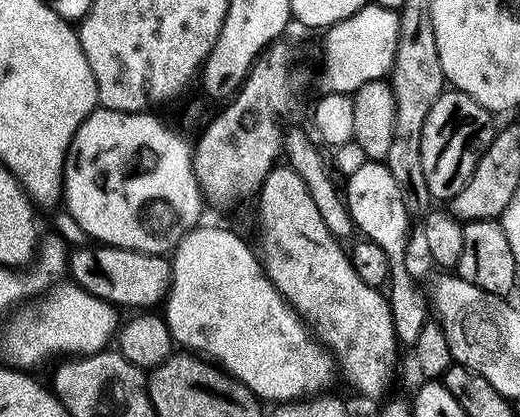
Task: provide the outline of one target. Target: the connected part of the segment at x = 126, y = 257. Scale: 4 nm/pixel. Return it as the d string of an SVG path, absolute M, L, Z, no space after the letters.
M104 244L94 245L94 250L89 246L81 246L77 251L69 254L67 274L72 281L81 286L91 296L110 302L117 308L122 306L137 306L133 308L153 308L169 293L169 279L171 277L171 262L168 257L159 254L144 254L138 250L120 250L117 246Z

